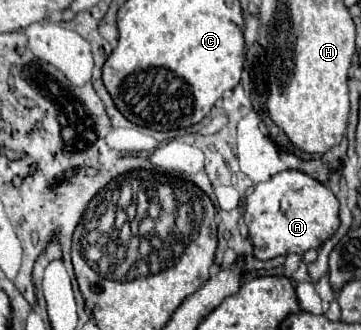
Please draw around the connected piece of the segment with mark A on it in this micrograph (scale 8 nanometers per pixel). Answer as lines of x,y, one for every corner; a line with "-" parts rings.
281,171
273,175
265,183
257,183
249,195
243,199
243,219
249,229
249,239
253,243
253,257
259,261
267,261
279,255
297,253
303,255
309,249
321,247
339,227
339,201
331,193
329,187
309,177
303,171

